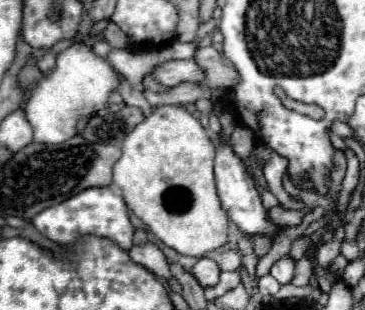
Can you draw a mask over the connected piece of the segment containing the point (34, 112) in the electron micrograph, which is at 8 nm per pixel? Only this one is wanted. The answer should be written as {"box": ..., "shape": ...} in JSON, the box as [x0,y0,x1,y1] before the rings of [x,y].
{"box":[25,42,119,144],"shape":[[[75,42],[67,50],[59,52],[55,70],[47,72],[43,80],[25,102],[25,116],[33,126],[35,142],[39,144],[61,144],[75,136],[75,126],[79,116],[93,116],[109,104],[109,94],[117,90],[119,74],[113,66],[97,56],[83,42]]]}

